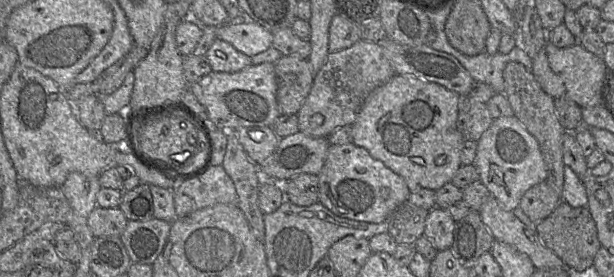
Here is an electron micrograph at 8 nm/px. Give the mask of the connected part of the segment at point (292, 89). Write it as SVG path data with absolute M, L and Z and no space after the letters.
M281 56L275 63L276 98L281 115L297 114L314 80L308 59Z

